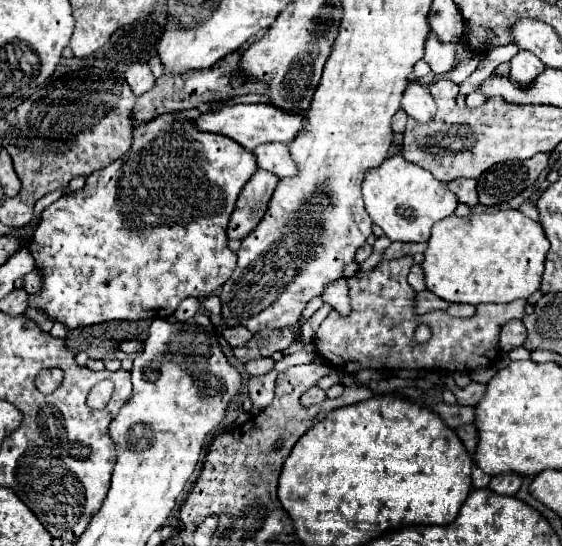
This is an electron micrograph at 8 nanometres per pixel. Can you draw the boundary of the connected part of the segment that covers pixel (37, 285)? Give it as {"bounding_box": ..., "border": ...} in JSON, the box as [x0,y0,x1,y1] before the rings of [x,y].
{"bounding_box":[23,270,43,294],"border":[[[38,270],[30,272],[23,278],[23,288],[28,294],[35,294],[42,287],[43,278]]]}

